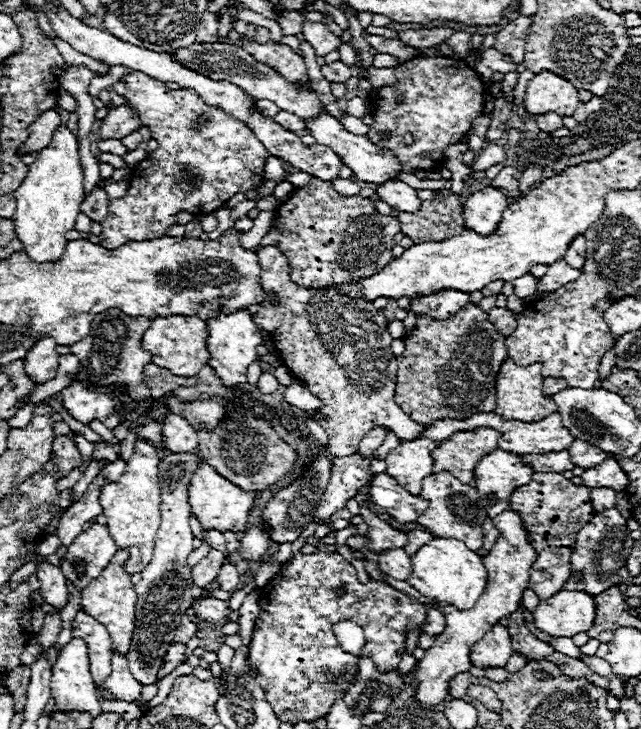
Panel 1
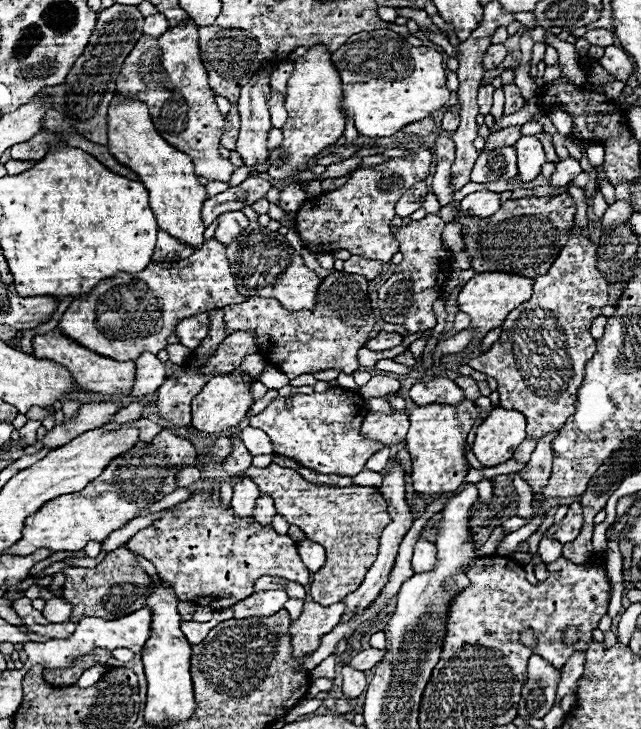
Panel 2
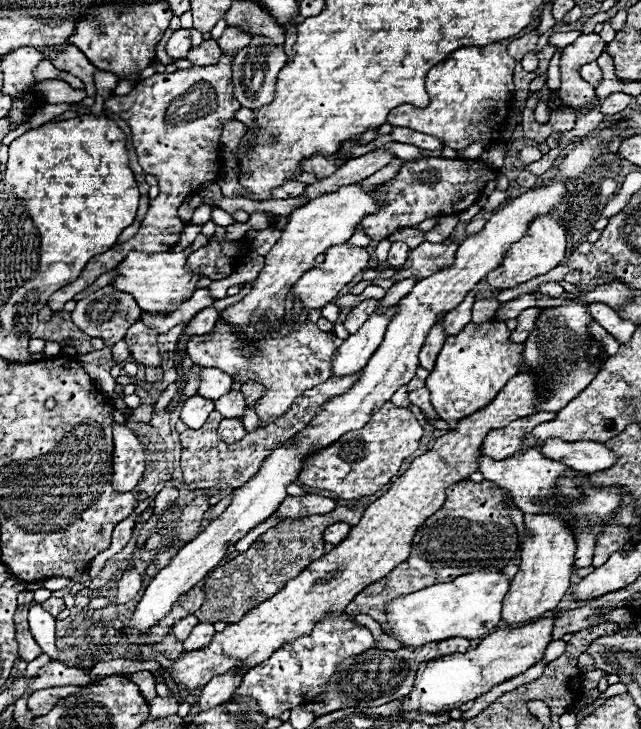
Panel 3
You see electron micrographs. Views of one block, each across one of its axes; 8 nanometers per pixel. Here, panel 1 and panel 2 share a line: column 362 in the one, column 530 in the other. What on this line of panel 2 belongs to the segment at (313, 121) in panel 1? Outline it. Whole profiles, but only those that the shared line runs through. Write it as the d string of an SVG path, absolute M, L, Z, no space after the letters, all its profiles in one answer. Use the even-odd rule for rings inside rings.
M522 136L516 144L514 144L516 152L518 152L518 180L522 182L532 182L538 174L542 164L546 162L542 144L536 136Z

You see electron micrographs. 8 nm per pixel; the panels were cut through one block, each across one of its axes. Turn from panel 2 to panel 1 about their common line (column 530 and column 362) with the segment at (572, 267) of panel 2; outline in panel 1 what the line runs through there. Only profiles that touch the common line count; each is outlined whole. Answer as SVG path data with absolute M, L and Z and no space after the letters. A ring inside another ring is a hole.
M262 246L256 250L260 262L260 280L262 290L274 294L278 304L262 302L260 310L254 314L254 322L258 328L270 332L274 348L280 360L290 368L290 374L306 386L316 398L322 400L322 406L314 412L322 412L326 420L318 420L318 424L328 434L328 454L330 456L350 456L358 450L360 440L368 434L372 426L384 426L394 430L400 440L414 440L424 430L422 424L412 422L400 406L394 402L394 388L396 388L396 372L398 364L390 350L392 336L388 332L388 320L384 310L376 308L366 298L348 298L338 294L332 288L302 288L290 280L290 264L288 258L276 246Z

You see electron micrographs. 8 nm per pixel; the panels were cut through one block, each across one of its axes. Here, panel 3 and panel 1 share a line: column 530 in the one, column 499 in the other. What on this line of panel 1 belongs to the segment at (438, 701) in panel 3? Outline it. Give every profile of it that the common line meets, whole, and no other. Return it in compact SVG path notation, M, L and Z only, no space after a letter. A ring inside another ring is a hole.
M496 624L486 632L474 648L470 648L470 662L478 668L488 668L488 666L506 666L508 658L512 656L512 644L510 644L510 634L508 628L502 624Z

